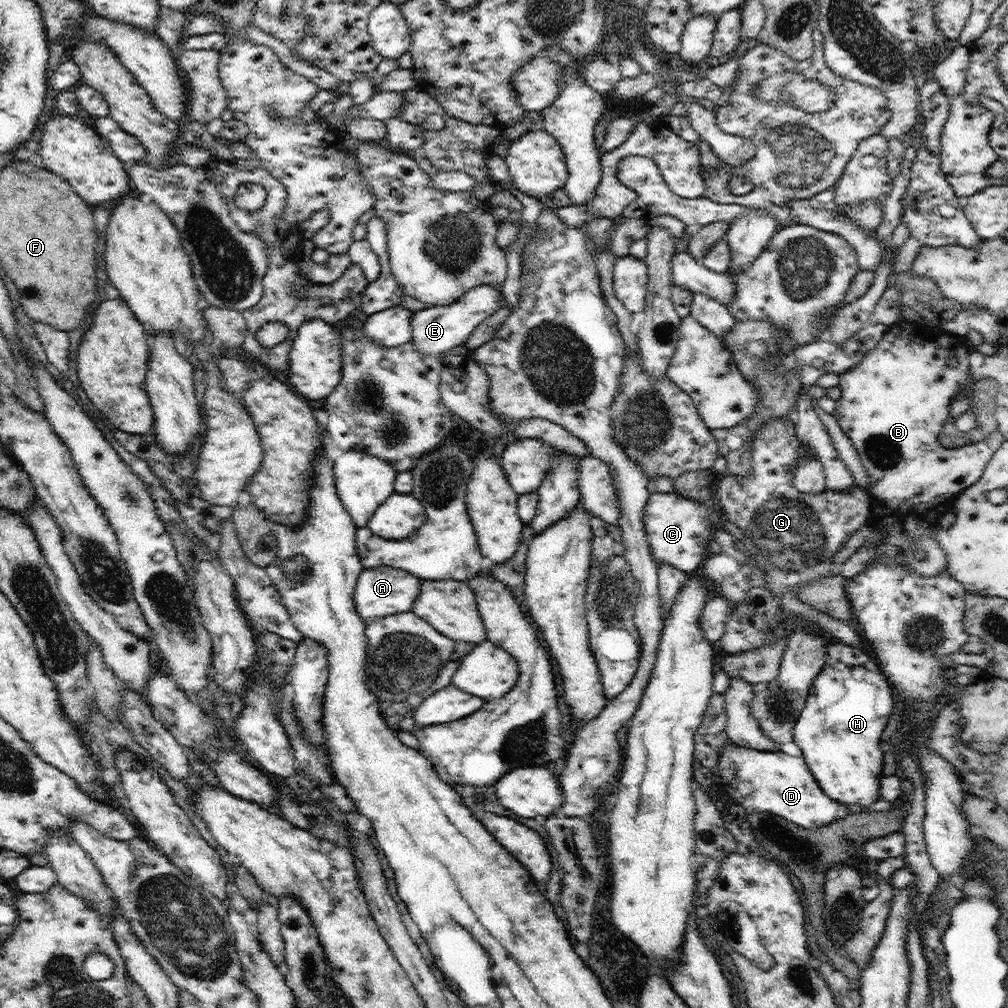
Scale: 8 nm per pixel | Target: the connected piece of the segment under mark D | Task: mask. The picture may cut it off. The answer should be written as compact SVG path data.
M728 741L720 751L717 772L723 785L720 788L735 804L740 804L748 813L764 813L766 815L771 813L807 829L828 824L845 811L840 804L831 800L819 788L802 755L790 756L781 750L778 752L759 751L738 745L734 741Z

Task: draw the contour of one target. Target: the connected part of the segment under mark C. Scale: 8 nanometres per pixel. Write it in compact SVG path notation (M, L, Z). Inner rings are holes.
M652 490L644 510L644 529L650 543L656 565L668 563L687 574L700 571L704 558L708 556L708 544L714 539L714 532L725 528L726 514L716 511L710 503L701 503L673 492Z

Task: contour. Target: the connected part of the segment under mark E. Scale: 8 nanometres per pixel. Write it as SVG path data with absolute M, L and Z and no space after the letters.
M478 284L448 306L432 306L416 312L411 319L411 342L421 354L440 356L446 351L465 343L481 323L498 311L503 300L500 285Z

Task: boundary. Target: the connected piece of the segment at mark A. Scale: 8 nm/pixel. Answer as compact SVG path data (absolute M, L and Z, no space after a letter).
M392 566L366 568L360 574L353 596L356 613L362 617L364 624L368 624L376 617L411 611L414 600L420 594L420 584L422 584L420 579L404 569Z

